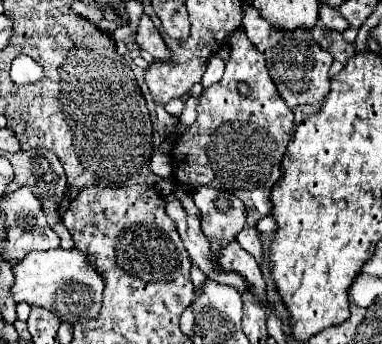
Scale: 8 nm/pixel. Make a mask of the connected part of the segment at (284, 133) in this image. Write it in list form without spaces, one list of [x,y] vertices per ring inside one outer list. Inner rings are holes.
[[[236,30],[230,36],[230,58],[226,60],[224,76],[218,84],[206,88],[196,106],[198,118],[178,136],[170,158],[174,180],[184,190],[194,192],[200,186],[224,188],[240,198],[248,210],[246,224],[238,234],[238,244],[262,260],[262,240],[254,224],[270,214],[270,190],[280,178],[280,162],[286,154],[294,114],[282,102],[262,54],[252,46],[244,32]],[[238,84],[248,84],[248,96],[238,92]]]

